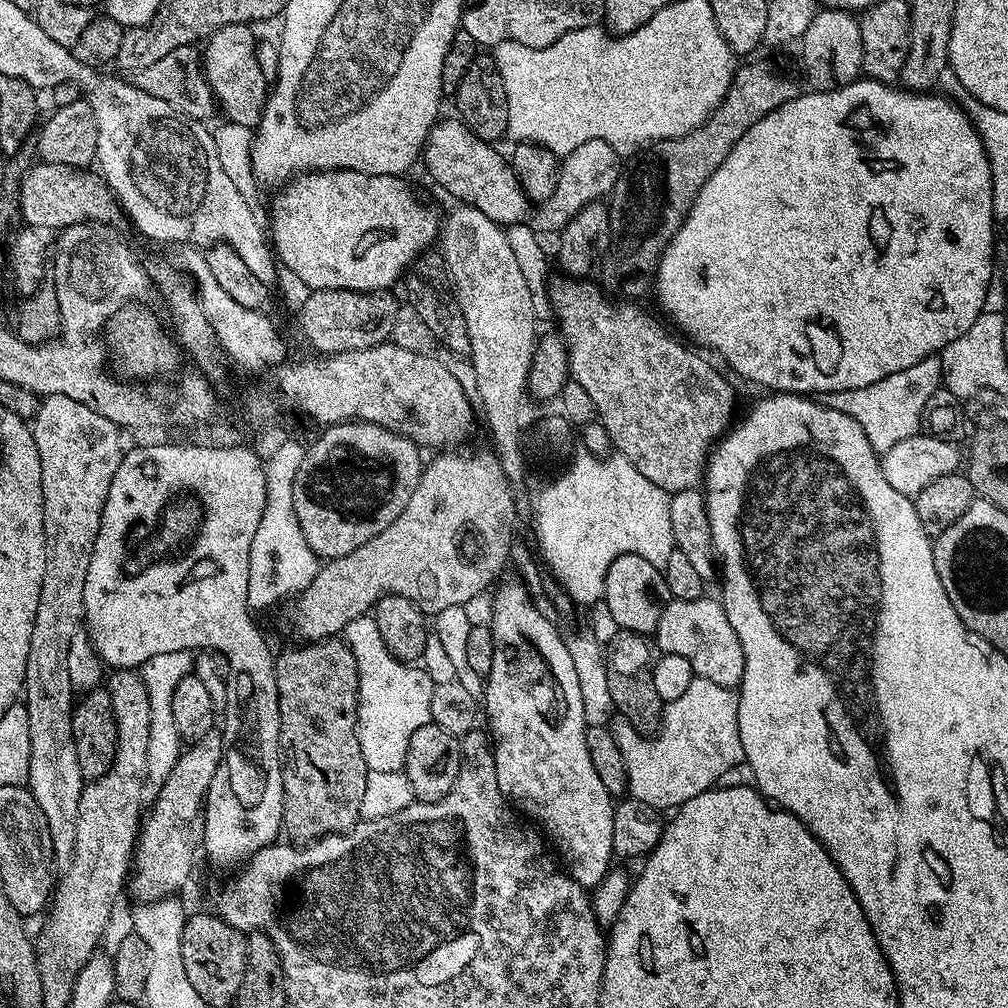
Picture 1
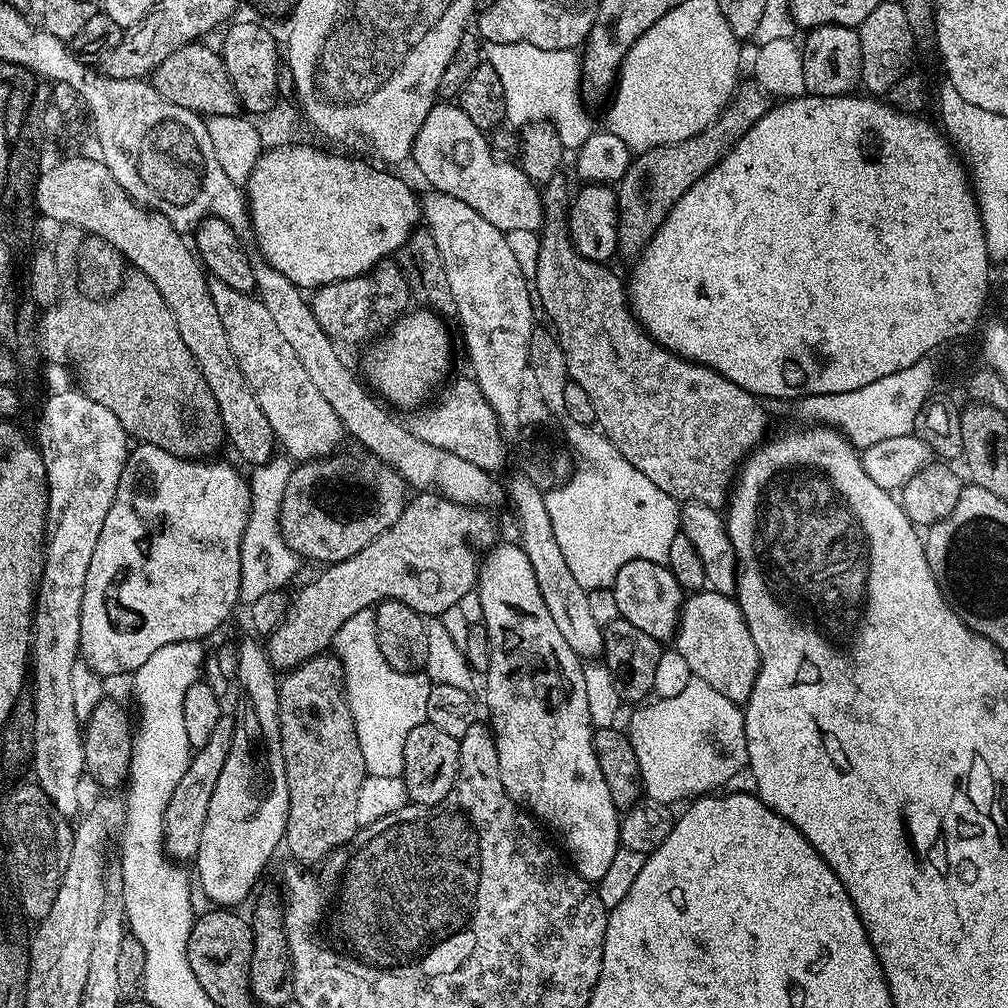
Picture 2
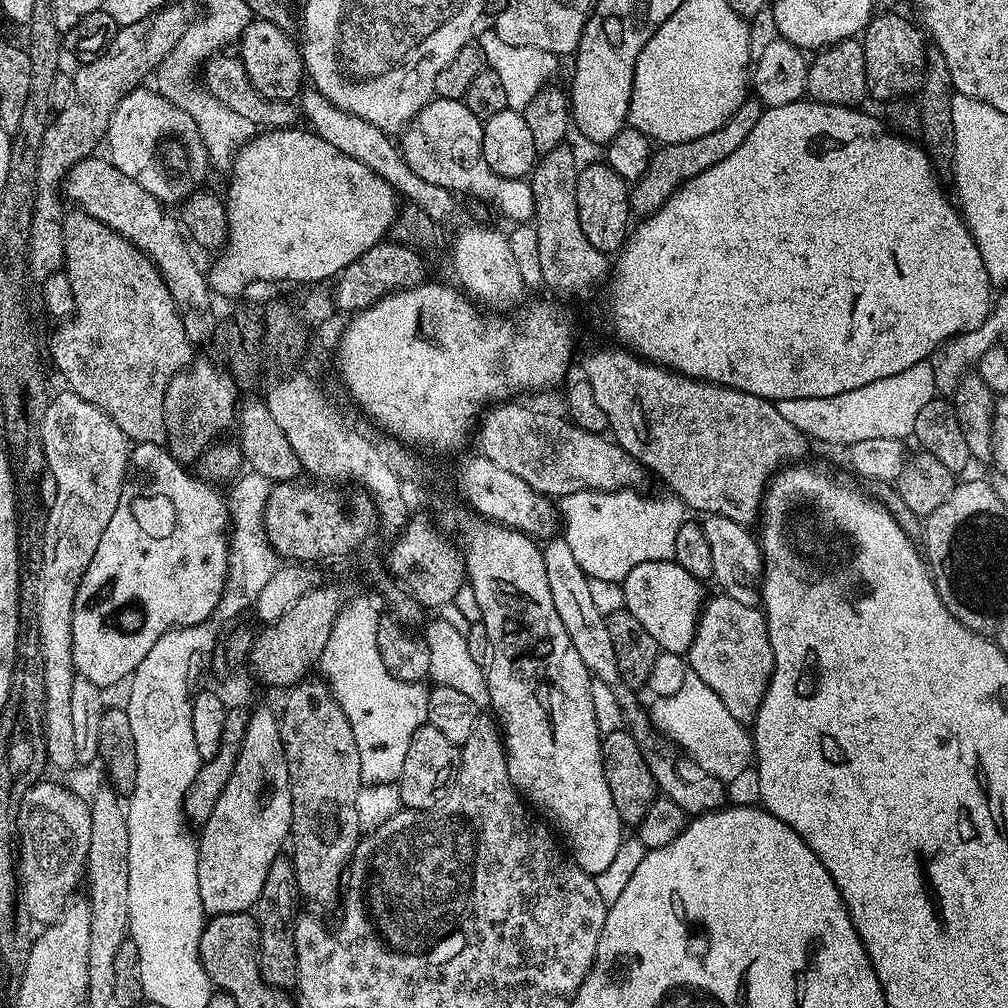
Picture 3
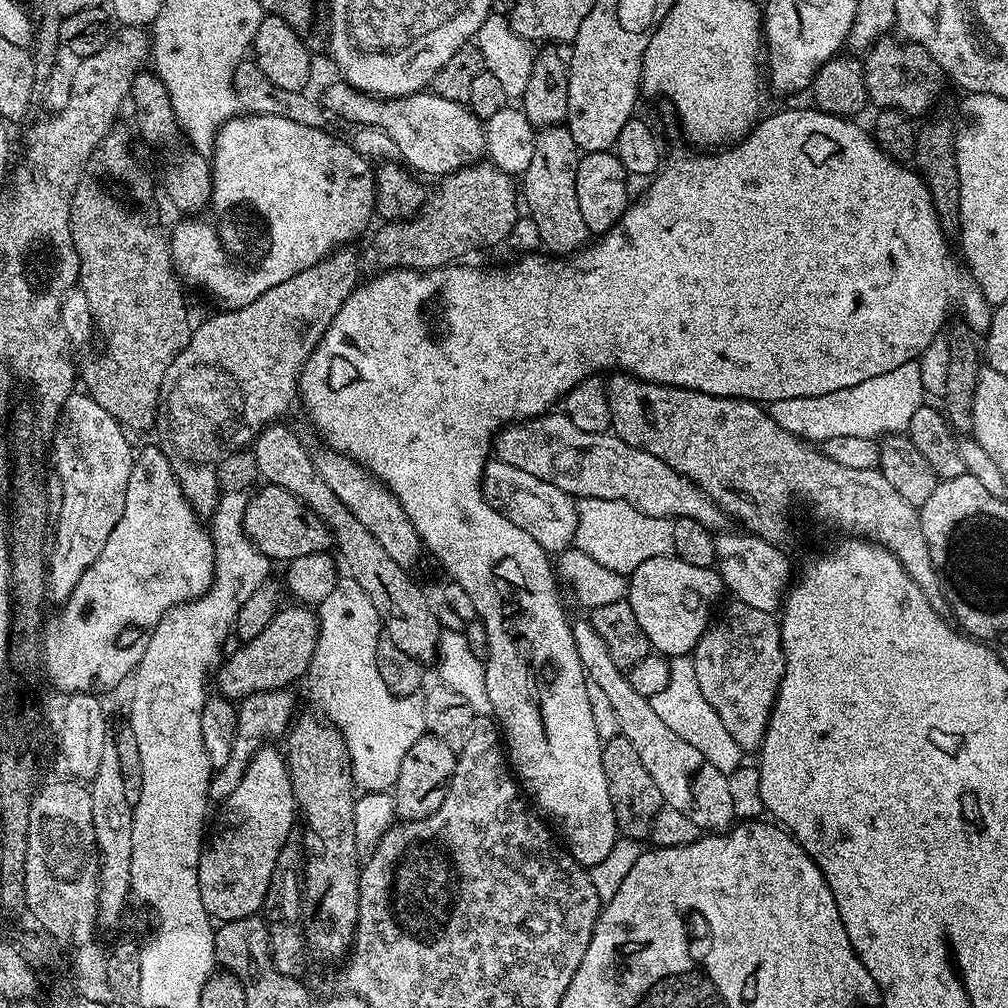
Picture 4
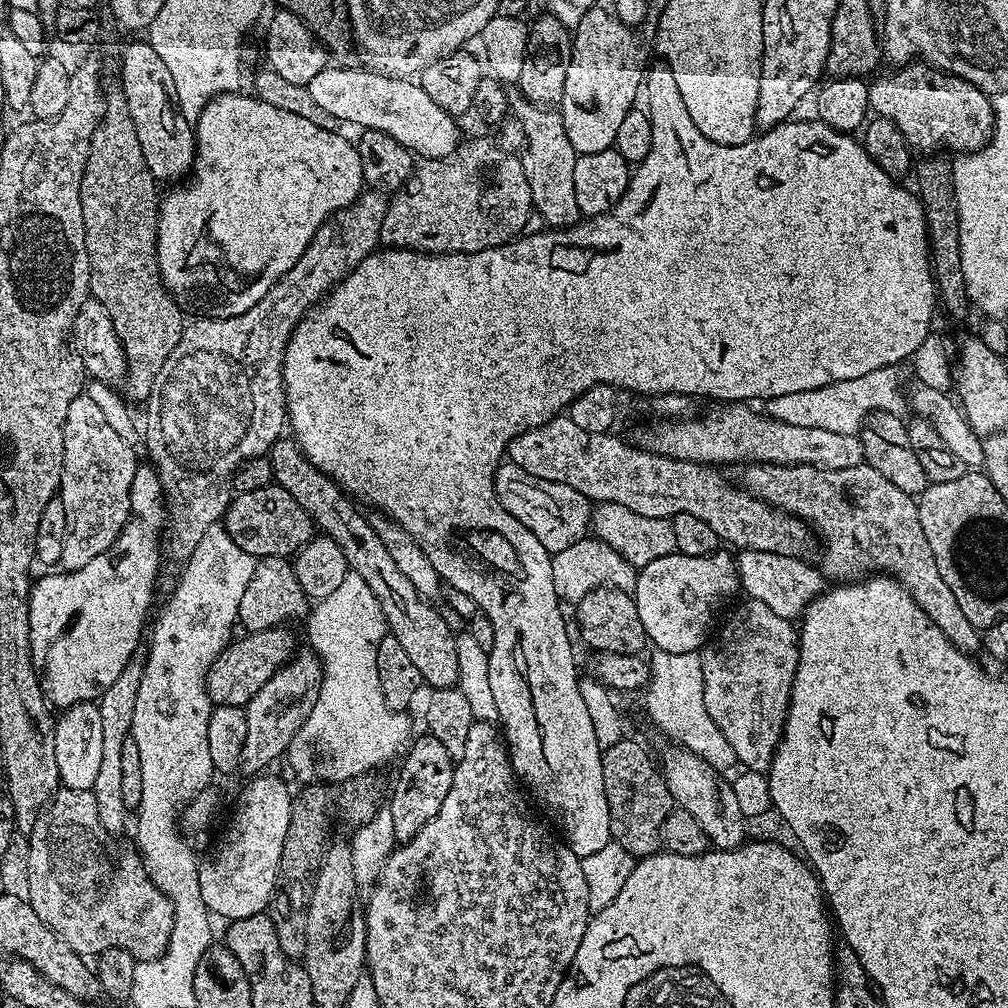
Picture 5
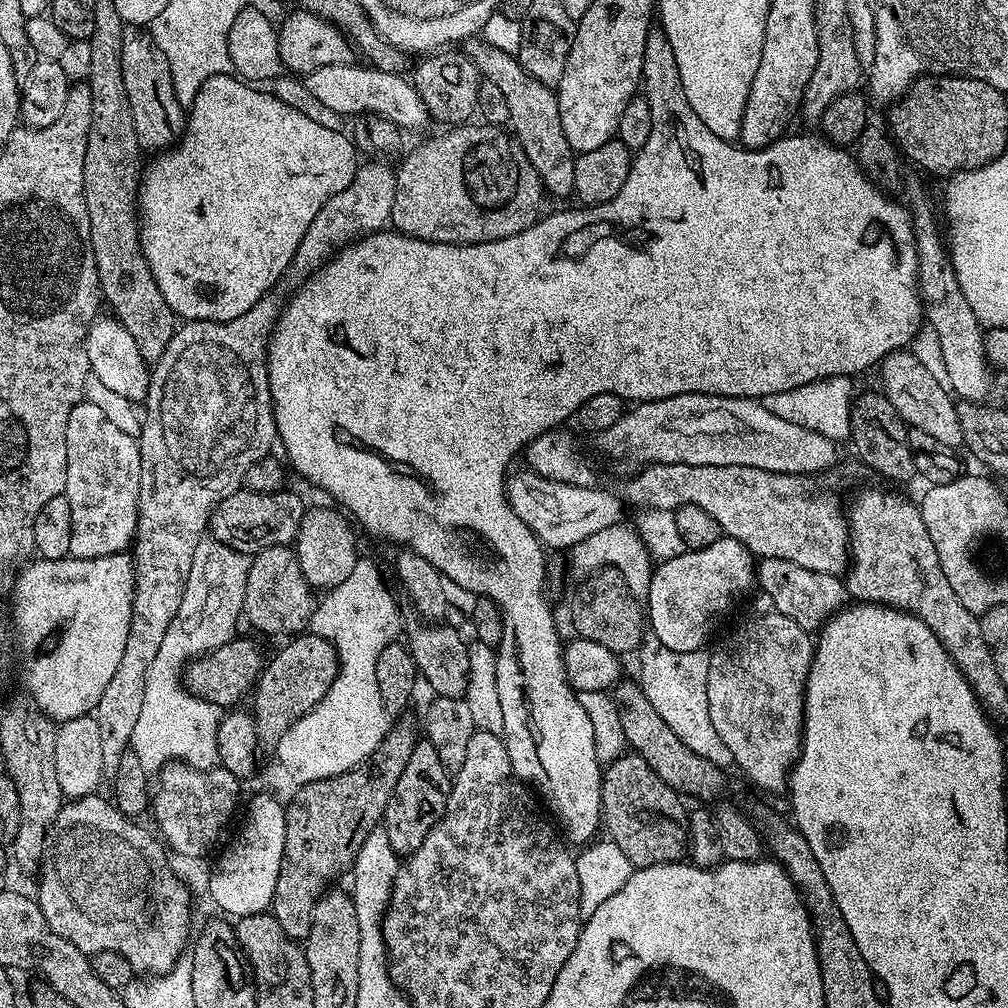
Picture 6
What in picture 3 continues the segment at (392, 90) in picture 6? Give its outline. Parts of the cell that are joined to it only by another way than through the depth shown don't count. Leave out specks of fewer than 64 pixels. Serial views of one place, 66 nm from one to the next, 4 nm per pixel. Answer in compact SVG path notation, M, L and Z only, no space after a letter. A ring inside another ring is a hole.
M463 100L428 101L417 116L404 129L398 144L406 162L418 178L434 182L453 194L465 192L480 200L488 200L513 225L521 225L533 219L534 198L532 185L527 179L500 177L487 165L483 156L483 123L464 105Z

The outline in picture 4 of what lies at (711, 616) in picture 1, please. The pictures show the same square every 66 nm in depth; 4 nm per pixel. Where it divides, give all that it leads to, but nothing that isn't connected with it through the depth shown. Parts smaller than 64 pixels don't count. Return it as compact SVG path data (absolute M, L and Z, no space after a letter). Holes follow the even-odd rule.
M732 602L732 605L725 610L724 613L717 615L715 619L709 623L707 630L702 634L702 638L696 644L695 652L691 653L690 661L692 660L691 675L698 678L698 686L702 689L702 694L706 697L706 702L710 702L710 706L714 706L714 710L718 710L718 718L722 718L722 726L726 726L730 736L738 742L738 746L743 748L745 753L755 753L760 745L764 742L764 735L768 729L768 723L772 717L772 707L776 704L776 695L780 689L780 683L784 677L784 647L780 641L780 625L777 617L770 612L762 610L754 610L754 606L746 606L739 602Z

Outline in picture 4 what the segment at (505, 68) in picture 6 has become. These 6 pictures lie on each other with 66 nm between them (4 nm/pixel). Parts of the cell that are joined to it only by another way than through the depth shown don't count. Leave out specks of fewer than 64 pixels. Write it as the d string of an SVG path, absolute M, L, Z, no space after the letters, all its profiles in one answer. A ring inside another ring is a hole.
M567 126L539 129L531 155L530 164L522 175L522 200L526 205L527 215L532 216L538 226L540 244L552 254L568 254L584 244L584 239L590 236L586 221L582 218L582 210L578 206L578 186L576 185L576 171L581 153L578 151L574 138Z

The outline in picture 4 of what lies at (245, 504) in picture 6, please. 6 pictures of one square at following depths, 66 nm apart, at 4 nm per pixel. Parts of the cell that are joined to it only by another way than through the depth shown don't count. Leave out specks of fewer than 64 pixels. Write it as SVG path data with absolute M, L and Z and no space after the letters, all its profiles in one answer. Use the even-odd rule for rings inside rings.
M265 483L263 487L261 492L253 491L249 495L244 511L244 533L269 561L287 562L303 558L305 554L328 552L333 547L332 531L324 525L322 518L318 518L318 514L314 514L314 510L310 510L310 506L278 486Z

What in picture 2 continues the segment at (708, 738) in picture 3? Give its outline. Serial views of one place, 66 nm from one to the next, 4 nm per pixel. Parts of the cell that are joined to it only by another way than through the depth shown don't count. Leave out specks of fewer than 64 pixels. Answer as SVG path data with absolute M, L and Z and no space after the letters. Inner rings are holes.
M693 679L686 682L686 687L676 697L657 699L655 703L653 708L637 707L633 711L637 712L633 714L632 721L626 725L628 740L634 746L634 754L638 754L640 786L647 799L669 806L675 805L675 800L691 801L720 790L716 788L723 789L733 774L745 768L741 764L688 764L684 756L696 756L692 748L680 748L680 764L672 764L672 752L656 752L656 740L664 740L664 736L656 736L656 732L668 732L668 740L672 740L672 744L704 744L700 736L724 736L732 748L716 744L716 752L708 752L708 756L720 756L720 760L748 752L743 707L730 702L726 694L718 694L710 682Z

